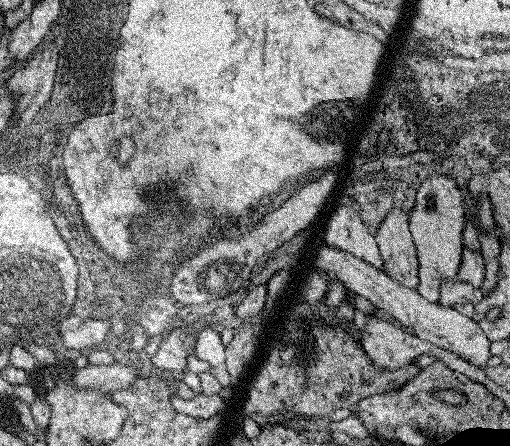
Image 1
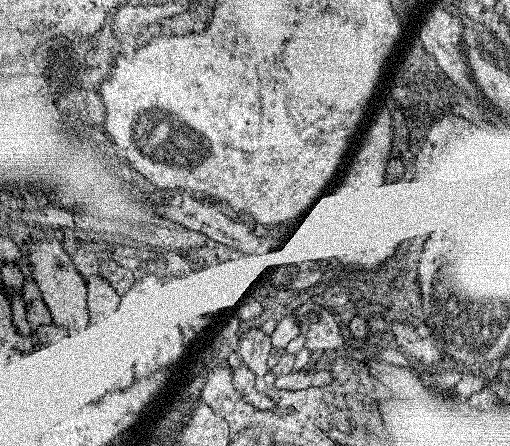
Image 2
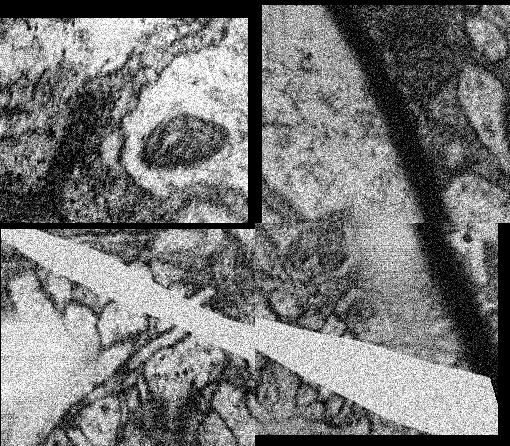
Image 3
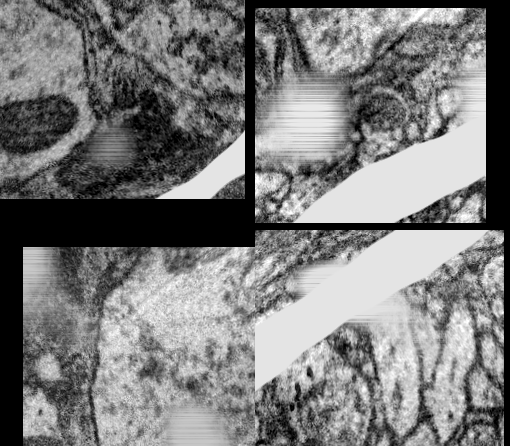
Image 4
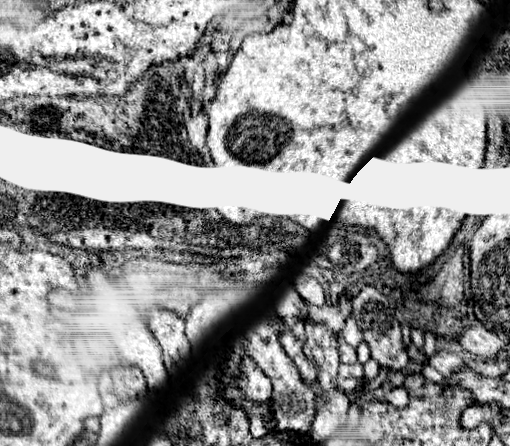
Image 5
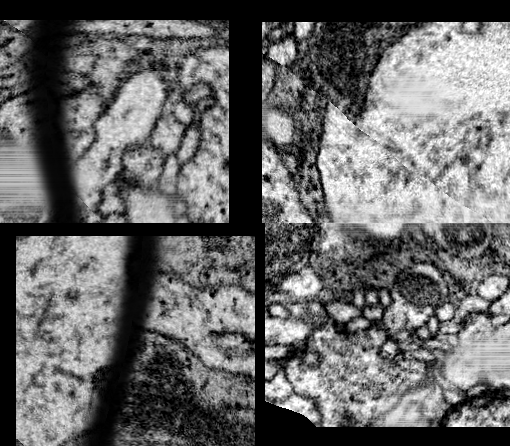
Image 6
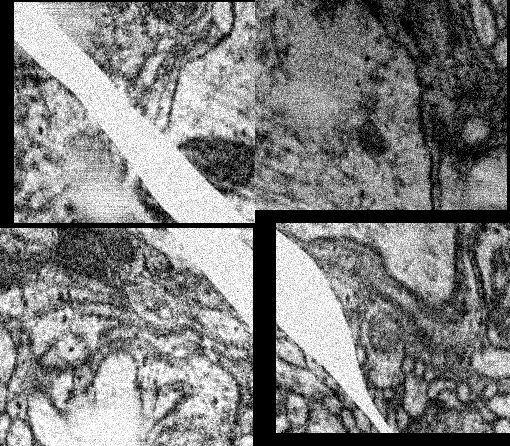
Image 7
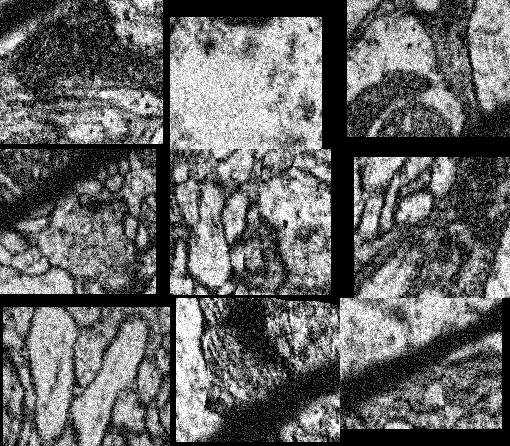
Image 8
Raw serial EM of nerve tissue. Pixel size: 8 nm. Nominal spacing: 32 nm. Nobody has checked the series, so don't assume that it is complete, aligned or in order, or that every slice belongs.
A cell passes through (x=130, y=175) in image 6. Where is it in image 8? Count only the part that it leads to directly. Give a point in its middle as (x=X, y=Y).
(x=128, y=416)

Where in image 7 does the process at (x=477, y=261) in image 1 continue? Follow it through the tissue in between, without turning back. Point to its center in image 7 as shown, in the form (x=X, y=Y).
(x=20, y=440)

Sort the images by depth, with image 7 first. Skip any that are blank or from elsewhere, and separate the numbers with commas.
7, 4, 8, 6, 5, 3, 2, 1

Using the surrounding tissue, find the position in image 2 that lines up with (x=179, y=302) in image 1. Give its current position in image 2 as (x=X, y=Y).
(x=317, y=287)

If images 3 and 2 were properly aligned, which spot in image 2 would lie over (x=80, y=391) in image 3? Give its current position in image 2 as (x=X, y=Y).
(x=114, y=426)

